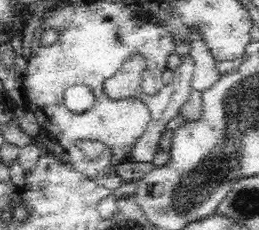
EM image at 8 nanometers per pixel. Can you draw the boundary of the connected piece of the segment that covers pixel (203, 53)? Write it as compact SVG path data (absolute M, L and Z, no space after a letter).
M193 42L190 56L194 64L192 88L204 92L221 81L223 75L218 69L218 60L202 42Z

